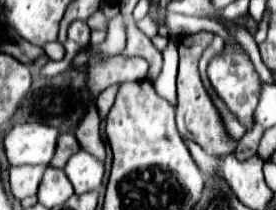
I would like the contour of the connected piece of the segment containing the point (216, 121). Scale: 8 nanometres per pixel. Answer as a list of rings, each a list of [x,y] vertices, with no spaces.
[[[198,32],[198,34],[190,34],[184,36],[178,44],[178,52],[180,52],[180,68],[178,68],[178,106],[176,106],[176,124],[178,130],[182,132],[184,138],[196,142],[206,154],[210,156],[226,156],[232,154],[238,146],[238,140],[234,140],[226,126],[224,120],[218,112],[218,108],[214,106],[210,94],[206,92],[200,76],[198,76],[198,60],[204,52],[204,48],[208,48],[210,40],[214,38],[212,32]]]

